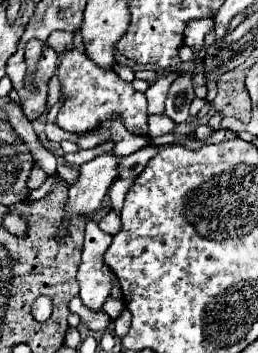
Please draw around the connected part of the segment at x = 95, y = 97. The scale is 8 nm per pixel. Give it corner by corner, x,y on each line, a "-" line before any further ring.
70,50
62,56
58,66
58,78
62,84
62,92
66,96
64,104
60,106
56,124
72,134
90,134
98,128
102,128
104,122
112,120
114,116
120,116
122,124
128,132
142,132
146,138
146,146
156,146
144,130
148,128
148,112
146,112
146,96
136,92
130,82
124,82
114,70
102,70
98,68
90,58
86,58
84,52

